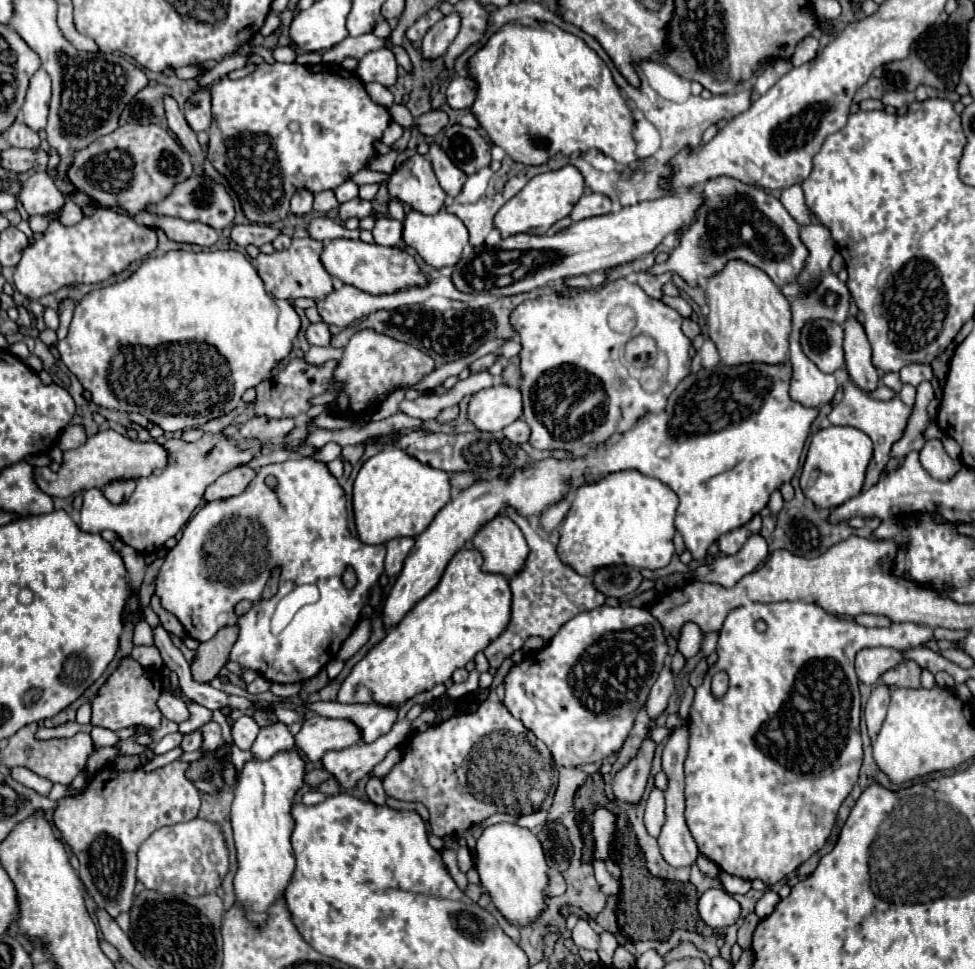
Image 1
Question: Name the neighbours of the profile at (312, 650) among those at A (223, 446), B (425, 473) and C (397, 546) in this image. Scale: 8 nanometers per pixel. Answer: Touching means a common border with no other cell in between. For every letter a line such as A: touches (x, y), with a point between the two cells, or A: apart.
A: touches (189, 518)
B: touches (370, 544)
C: touches (384, 559)

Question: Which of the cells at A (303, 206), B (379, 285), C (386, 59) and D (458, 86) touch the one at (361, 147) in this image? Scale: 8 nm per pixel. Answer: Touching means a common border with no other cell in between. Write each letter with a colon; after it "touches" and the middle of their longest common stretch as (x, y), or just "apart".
A: touches (296, 193)
B: apart
C: touches (359, 78)
D: apart

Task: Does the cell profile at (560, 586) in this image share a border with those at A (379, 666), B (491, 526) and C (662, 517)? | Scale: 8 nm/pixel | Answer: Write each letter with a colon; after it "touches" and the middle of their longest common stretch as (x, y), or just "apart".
A: touches (510, 615)
B: touches (523, 537)
C: touches (568, 563)

